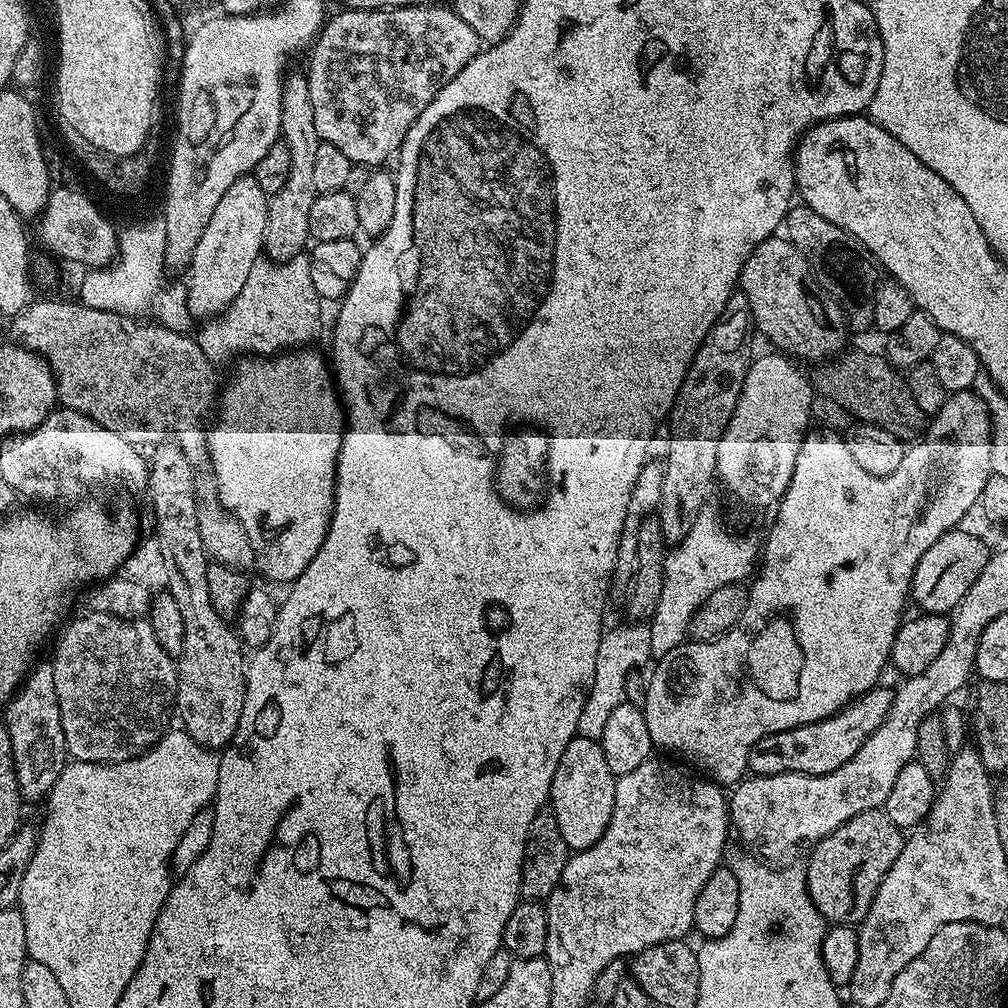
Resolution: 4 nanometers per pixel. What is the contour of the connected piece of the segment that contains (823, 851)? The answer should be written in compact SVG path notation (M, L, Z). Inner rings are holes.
M871 808L838 826L829 836L815 841L812 857L806 863L806 879L808 882L808 893L814 901L816 909L824 915L825 921L832 924L850 924L859 926L866 918L866 914L872 905L874 894L878 886L888 877L890 866L894 866L894 858L902 850L905 833L881 809Z

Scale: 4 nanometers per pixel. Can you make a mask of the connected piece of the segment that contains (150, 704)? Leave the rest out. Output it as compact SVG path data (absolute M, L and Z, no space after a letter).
M112 613L83 615L77 620L69 619L59 629L55 637L56 653L50 657L68 756L91 764L133 760L148 751L166 731L164 723L168 720L168 711L171 713L176 703L177 661L158 646L147 619L128 619Z

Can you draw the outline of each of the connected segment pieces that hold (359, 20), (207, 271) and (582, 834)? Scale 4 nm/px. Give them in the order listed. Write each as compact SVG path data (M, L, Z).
M414 2L405 8L349 8L340 10L337 16L329 15L325 19L324 27L321 28L319 36L311 45L312 57L308 60L306 75L310 86L310 106L314 106L314 126L318 126L318 134L323 143L330 146L338 146L346 158L350 158L353 165L380 166L383 160L388 160L397 155L401 144L404 143L410 126L414 126L416 119L430 106L430 102L453 78L461 72L466 65L481 51L482 41L466 22L462 22L460 15L452 11L451 7L439 8L436 4L420 4Z
M252 174L237 178L230 190L222 194L218 206L214 206L214 214L210 214L210 222L206 222L206 230L202 230L202 238L198 238L198 246L194 246L192 263L186 269L189 317L218 316L234 302L250 274L250 266L261 259L269 199Z
M577 734L562 753L562 762L558 762L558 770L554 770L550 810L558 822L558 830L562 830L562 838L566 838L566 846L572 852L581 852L602 834L606 834L606 826L610 826L610 818L614 814L614 794L616 793L617 776L606 766L606 754L602 754L599 739L591 740Z

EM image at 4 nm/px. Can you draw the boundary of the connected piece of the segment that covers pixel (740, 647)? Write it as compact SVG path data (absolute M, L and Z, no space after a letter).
M969 390L949 395L942 410L938 410L936 415L931 417L926 428L928 437L917 439L905 451L902 463L898 466L898 470L894 470L894 474L879 476L862 470L862 466L858 466L858 462L851 457L850 450L847 449L843 435L839 431L827 432L826 429L820 428L817 432L812 430L805 435L803 442L798 446L798 462L794 462L792 481L775 509L776 521L768 532L768 541L762 544L758 575L748 588L748 601L746 610L742 610L742 618L738 618L736 625L716 640L697 640L679 644L674 650L659 657L660 665L653 670L652 677L647 677L642 707L646 727L650 729L650 738L657 749L665 748L668 752L677 752L684 760L693 760L701 768L697 769L707 779L721 786L735 786L745 779L750 750L762 737L834 716L845 704L863 696L865 692L881 683L880 675L883 674L884 667L886 669L889 667L892 643L905 615L904 600L906 604L910 596L912 575L922 554L926 554L926 550L930 550L930 546L934 546L934 542L938 542L942 534L953 531L959 525L956 523L971 508L975 509L979 505L982 486L986 486L986 478L993 475L992 420L988 416L987 406L984 405L984 396L980 394L975 396L974 393L975 391Z

